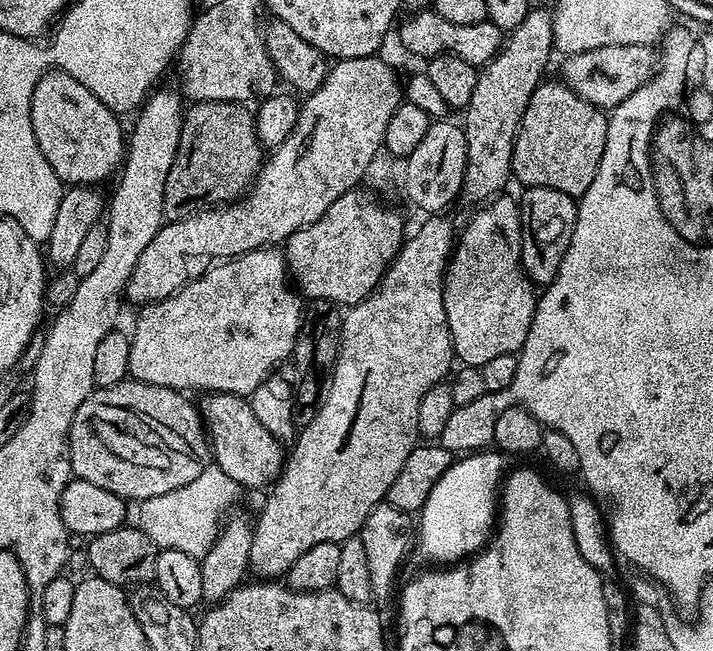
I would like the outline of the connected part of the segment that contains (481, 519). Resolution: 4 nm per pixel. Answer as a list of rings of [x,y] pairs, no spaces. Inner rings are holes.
[[[482,450],[455,459],[442,474],[418,516],[418,550],[424,559],[438,566],[450,566],[485,547],[496,520],[504,460],[505,455],[499,451]]]

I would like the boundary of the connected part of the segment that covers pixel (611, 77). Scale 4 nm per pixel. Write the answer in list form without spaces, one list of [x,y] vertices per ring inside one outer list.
[[[635,44],[634,46],[598,46],[594,50],[579,52],[573,56],[564,56],[559,75],[562,77],[562,83],[574,94],[586,102],[590,102],[595,108],[611,110],[619,106],[634,90],[638,90],[646,83],[658,67],[657,53],[652,53],[653,49],[646,44]]]

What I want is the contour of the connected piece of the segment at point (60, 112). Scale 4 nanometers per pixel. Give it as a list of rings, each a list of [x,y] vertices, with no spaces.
[[[59,70],[45,72],[30,98],[36,148],[42,150],[54,174],[68,186],[100,186],[103,180],[111,181],[117,175],[126,155],[126,128],[119,119],[83,80]]]

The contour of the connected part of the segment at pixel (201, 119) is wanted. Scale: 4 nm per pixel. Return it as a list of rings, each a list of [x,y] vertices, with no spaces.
[[[202,100],[193,103],[184,113],[182,138],[178,142],[178,154],[170,174],[166,174],[164,214],[169,221],[180,220],[206,208],[231,202],[244,195],[252,187],[260,165],[266,159],[265,149],[256,136],[256,117],[247,112],[245,105],[230,100]]]

